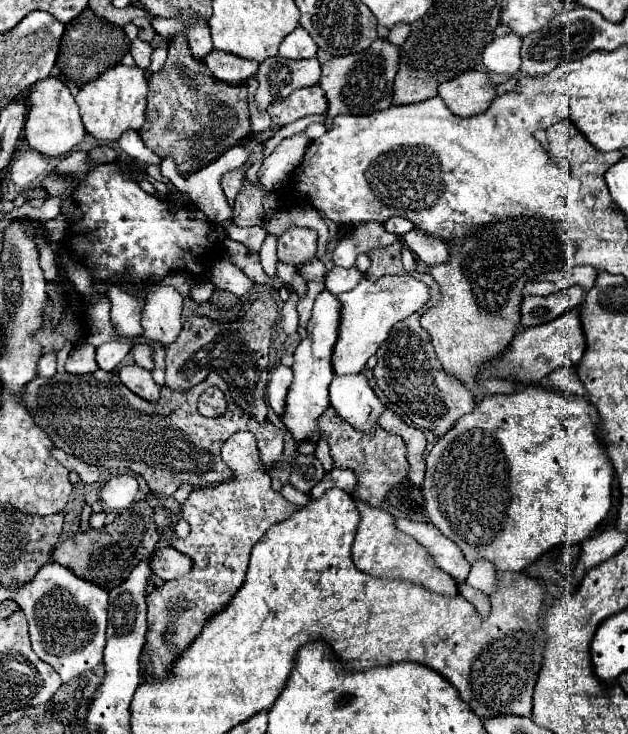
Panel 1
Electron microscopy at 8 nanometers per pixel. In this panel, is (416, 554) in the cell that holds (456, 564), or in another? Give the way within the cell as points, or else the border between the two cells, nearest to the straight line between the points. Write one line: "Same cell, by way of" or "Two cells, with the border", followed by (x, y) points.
Two cells, with the border (402, 531), (413, 536), (419, 544), (427, 548), (429, 554), (435, 559), (437, 566), (440, 566), (445, 572), (452, 574), (457, 579), (459, 585)

